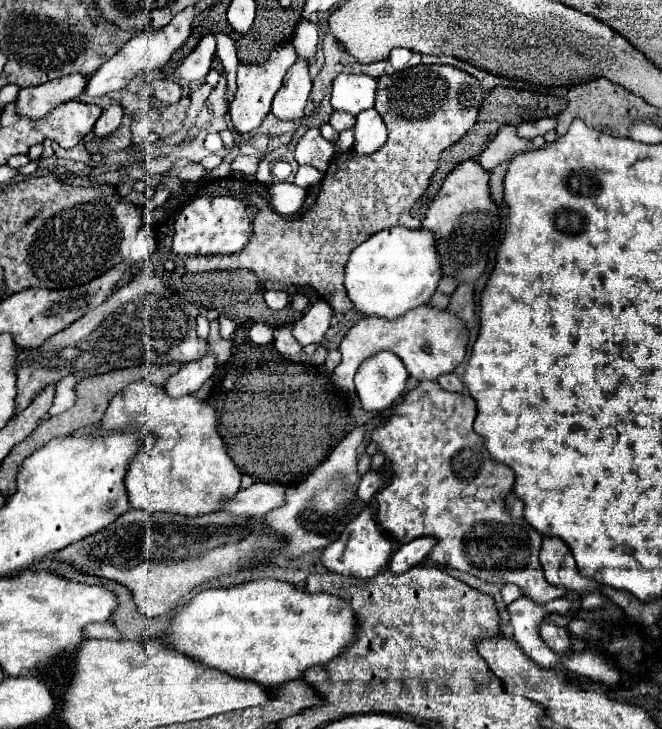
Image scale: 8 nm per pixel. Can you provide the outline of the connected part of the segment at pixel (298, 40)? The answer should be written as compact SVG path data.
M302 20L296 28L296 36L292 38L292 46L296 50L296 56L306 60L308 64L316 58L318 50L318 24L312 24L308 20Z

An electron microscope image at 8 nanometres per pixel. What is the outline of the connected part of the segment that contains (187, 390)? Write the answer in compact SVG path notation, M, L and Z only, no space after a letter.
M204 356L200 360L182 364L182 368L176 374L172 374L162 388L172 398L194 394L214 372L216 372L214 356Z

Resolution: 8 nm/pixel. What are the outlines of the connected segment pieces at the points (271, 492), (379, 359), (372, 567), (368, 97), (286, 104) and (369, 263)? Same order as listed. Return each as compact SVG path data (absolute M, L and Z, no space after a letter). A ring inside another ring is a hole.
M254 482L248 490L240 490L234 498L224 502L224 510L240 516L258 516L280 508L284 504L286 486L270 482Z
M376 352L366 358L356 372L356 392L362 408L382 412L394 404L406 386L408 372L402 360L392 352Z
M366 508L356 516L342 532L342 536L332 542L328 548L322 552L322 564L336 574L344 576L356 576L356 578L374 578L380 574L384 568L388 568L392 556L392 542L384 536L380 524L374 520L372 512Z
M340 74L332 84L332 108L346 110L354 116L366 108L374 108L376 80L366 74Z
M294 64L288 70L282 88L274 96L272 114L280 120L300 120L304 116L310 86L312 80L308 68L304 68L304 64Z
M386 228L362 242L346 264L346 292L354 308L364 316L398 318L404 312L422 306L436 292L442 278L442 266L436 252L436 236L426 228Z

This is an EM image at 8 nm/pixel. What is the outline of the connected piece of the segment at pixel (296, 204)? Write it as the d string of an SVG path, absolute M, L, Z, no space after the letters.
M276 182L268 188L268 192L270 192L268 200L272 210L284 218L296 214L306 198L306 190L290 182Z

